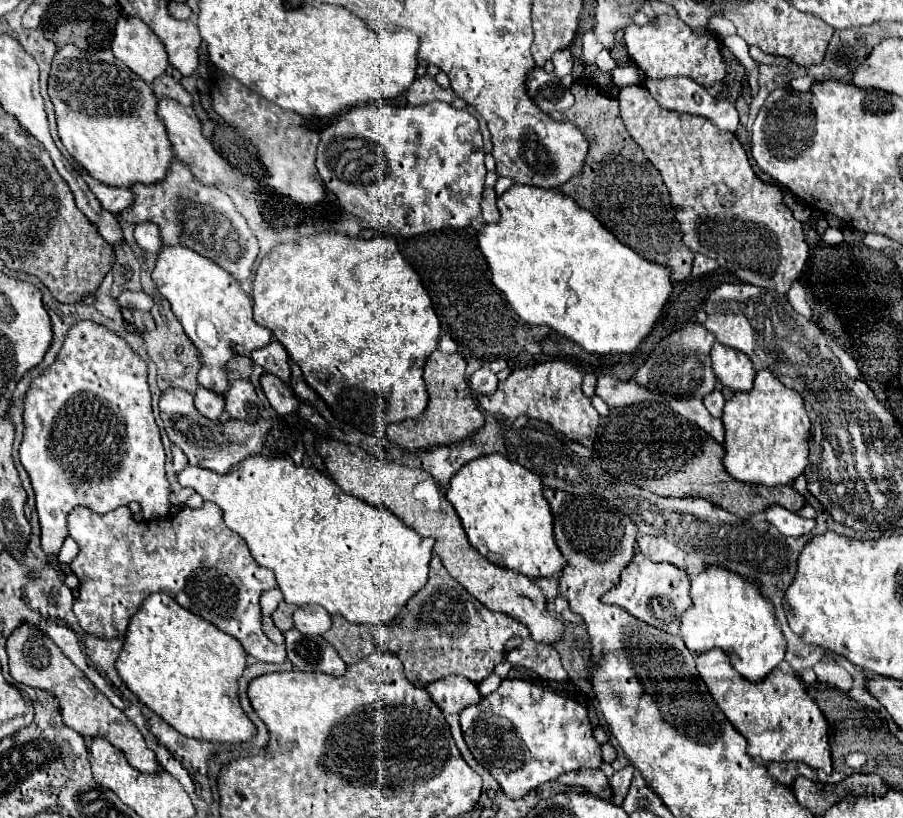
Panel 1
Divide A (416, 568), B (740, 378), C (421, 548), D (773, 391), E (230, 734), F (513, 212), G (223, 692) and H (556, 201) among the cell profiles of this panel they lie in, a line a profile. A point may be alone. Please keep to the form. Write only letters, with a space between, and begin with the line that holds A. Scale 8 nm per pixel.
A C
B
D
E G
F H

